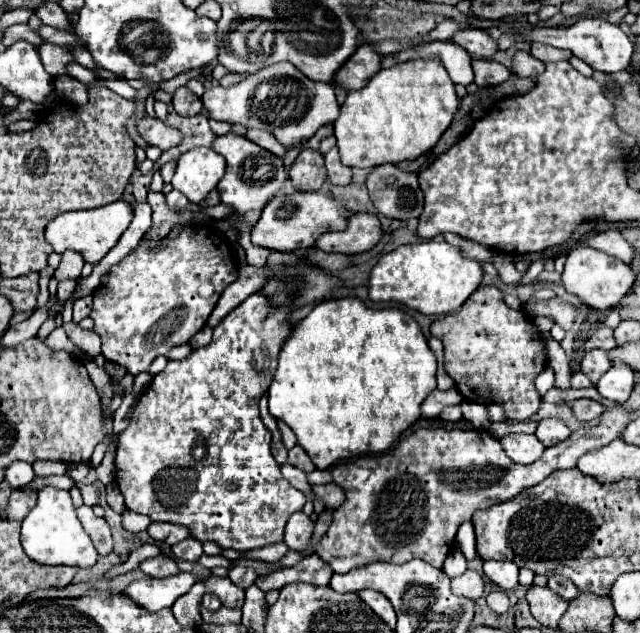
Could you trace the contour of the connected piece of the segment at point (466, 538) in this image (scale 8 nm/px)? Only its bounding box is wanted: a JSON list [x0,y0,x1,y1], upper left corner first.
[456,522,478,560]

